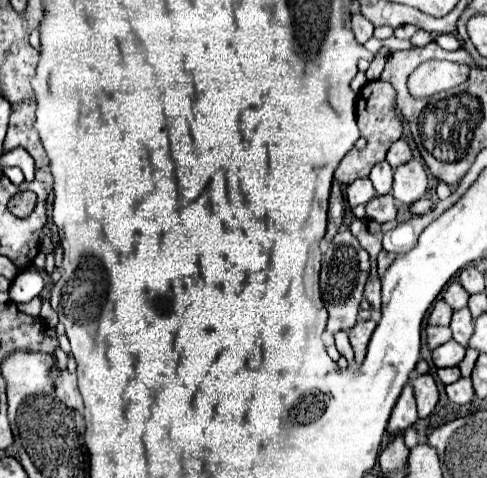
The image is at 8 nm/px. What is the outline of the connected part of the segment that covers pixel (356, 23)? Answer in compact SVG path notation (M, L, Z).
M352 14L352 30L354 30L354 34L356 34L356 40L358 40L360 44L364 44L366 40L372 38L374 26L372 26L368 20L364 20L362 14Z

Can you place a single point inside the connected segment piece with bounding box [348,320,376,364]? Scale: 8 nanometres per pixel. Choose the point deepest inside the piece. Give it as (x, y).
(360, 335)

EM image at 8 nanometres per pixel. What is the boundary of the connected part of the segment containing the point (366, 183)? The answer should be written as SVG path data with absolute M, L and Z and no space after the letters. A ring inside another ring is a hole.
M360 178L360 180L354 180L348 188L346 188L346 198L348 198L348 204L354 208L358 204L366 204L368 200L372 200L376 196L374 192L374 186L370 182L370 178Z

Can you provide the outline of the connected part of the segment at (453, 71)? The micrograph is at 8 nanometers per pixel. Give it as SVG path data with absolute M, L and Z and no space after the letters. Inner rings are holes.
M428 60L410 74L408 88L414 96L432 96L468 80L470 64Z

